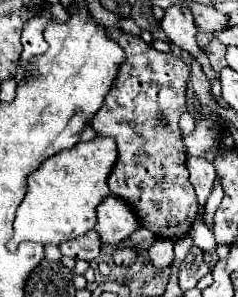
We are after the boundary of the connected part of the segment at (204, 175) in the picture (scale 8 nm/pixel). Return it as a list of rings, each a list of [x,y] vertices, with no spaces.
[[[189,156],[187,158],[187,166],[189,166],[189,182],[193,184],[195,192],[197,192],[197,200],[199,200],[199,212],[197,216],[201,216],[201,208],[205,206],[211,190],[213,190],[213,182],[215,182],[215,166],[213,162],[205,160],[205,158],[195,158]]]

